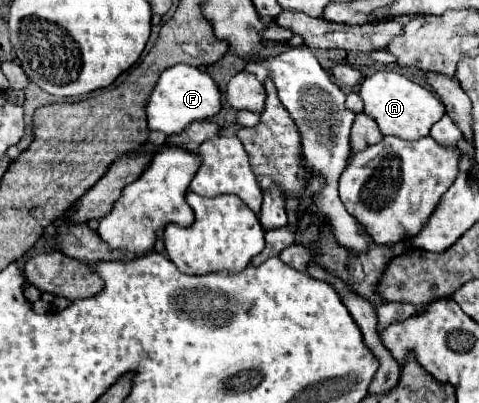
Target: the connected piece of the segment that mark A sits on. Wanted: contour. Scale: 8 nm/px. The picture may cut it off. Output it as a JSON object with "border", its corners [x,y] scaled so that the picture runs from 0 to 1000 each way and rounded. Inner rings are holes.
{"border":[[[793,174],[764,194],[747,233],[760,248],[760,283],[785,298],[802,337],[818,333],[843,347],[873,347],[894,337],[898,318],[927,288],[927,258],[906,228],[818,174]]]}

